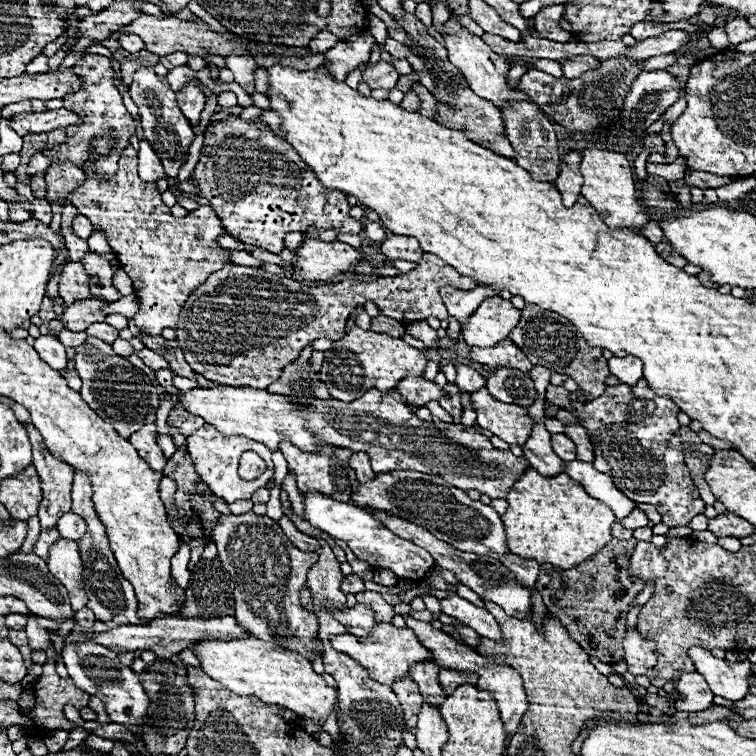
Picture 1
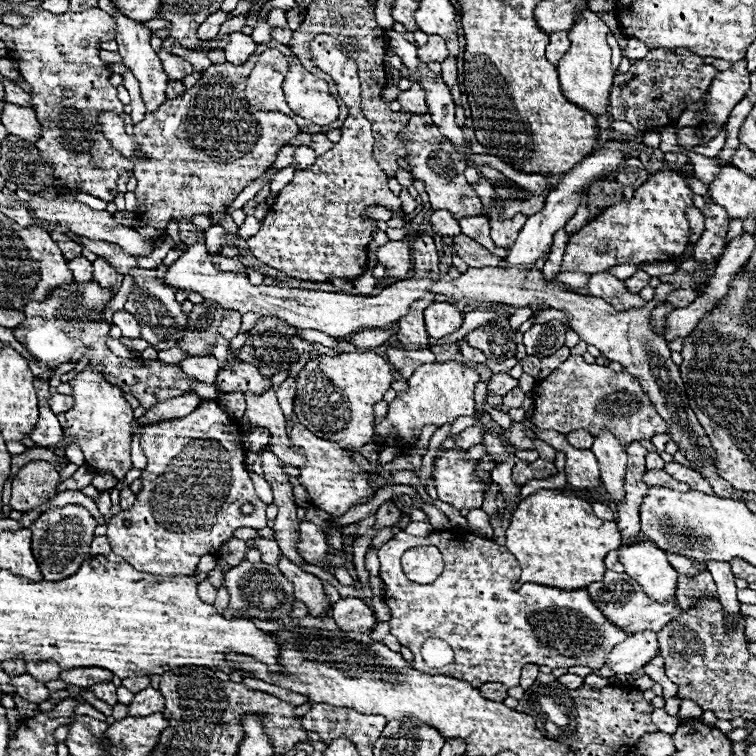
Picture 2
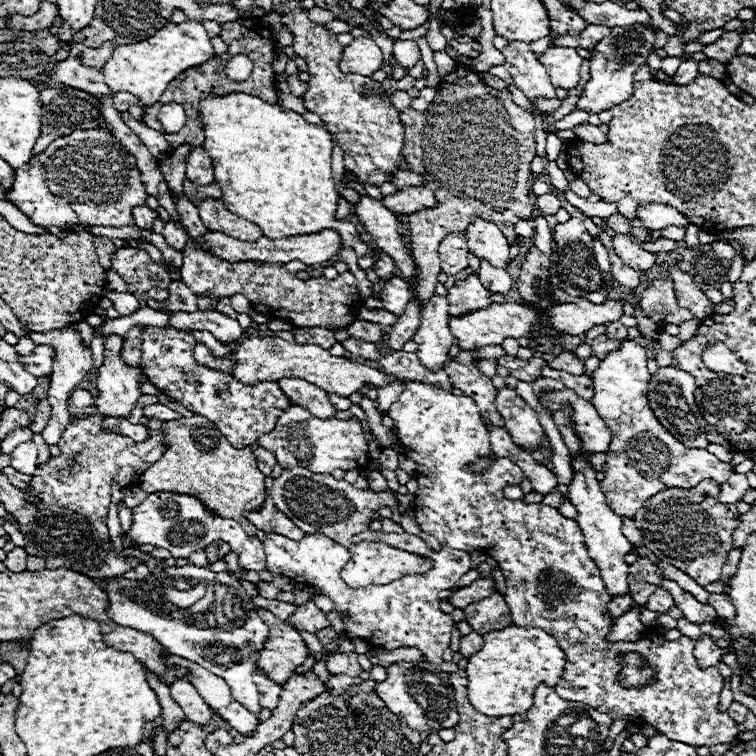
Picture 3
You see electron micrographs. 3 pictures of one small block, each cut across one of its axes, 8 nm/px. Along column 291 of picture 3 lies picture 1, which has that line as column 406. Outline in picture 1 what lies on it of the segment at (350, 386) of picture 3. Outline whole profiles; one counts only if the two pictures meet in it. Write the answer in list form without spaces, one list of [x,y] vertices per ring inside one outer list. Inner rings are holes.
[[[354,326],[324,352],[320,380],[330,390],[332,398],[346,402],[356,400],[356,396],[362,396],[368,388],[396,388],[396,384],[408,376],[422,376],[426,362],[428,358],[424,352],[408,346],[402,338]]]

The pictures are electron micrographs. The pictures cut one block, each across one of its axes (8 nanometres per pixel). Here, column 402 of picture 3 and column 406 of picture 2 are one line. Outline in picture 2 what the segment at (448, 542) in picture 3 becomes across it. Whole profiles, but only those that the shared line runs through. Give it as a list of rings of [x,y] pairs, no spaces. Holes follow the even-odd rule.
[[[458,362],[422,364],[408,378],[408,390],[400,392],[390,402],[386,418],[380,418],[380,416],[374,418],[374,434],[370,442],[378,448],[378,452],[386,448],[394,448],[402,452],[402,444],[410,446],[414,440],[418,440],[424,426],[436,424],[440,428],[444,424],[452,424],[460,416],[472,416],[474,414],[474,386],[478,380],[480,376],[474,370]]]

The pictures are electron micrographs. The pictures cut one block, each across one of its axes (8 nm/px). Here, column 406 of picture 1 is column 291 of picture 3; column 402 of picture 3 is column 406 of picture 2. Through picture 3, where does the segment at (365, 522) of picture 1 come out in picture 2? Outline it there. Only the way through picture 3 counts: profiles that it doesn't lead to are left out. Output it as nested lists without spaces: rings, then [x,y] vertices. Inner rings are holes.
[[[444,530],[424,538],[398,532],[378,550],[378,560],[380,578],[386,584],[384,602],[392,612],[390,634],[414,652],[414,668],[426,674],[446,674],[466,680],[474,688],[484,682],[500,682],[506,688],[514,688],[526,664],[550,668],[588,666],[592,672],[598,672],[606,666],[614,644],[632,636],[616,628],[596,608],[584,588],[558,590],[542,584],[524,584],[520,590],[512,590],[520,574],[518,560],[506,546],[470,532]],[[416,544],[432,544],[444,556],[444,572],[432,584],[414,584],[402,576],[400,558]],[[428,638],[446,640],[454,650],[454,662],[444,668],[428,668],[420,654]]]

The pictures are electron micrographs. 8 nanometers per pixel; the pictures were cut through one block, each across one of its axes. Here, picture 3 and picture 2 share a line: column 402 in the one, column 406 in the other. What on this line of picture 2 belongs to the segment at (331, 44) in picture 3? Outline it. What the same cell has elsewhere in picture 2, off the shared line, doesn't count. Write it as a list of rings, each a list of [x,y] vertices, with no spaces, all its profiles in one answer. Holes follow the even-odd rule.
[[[414,114],[400,134],[408,148],[406,162],[412,168],[414,180],[422,180],[426,186],[426,192],[430,196],[430,208],[432,210],[448,210],[456,220],[466,216],[482,216],[482,202],[472,190],[472,186],[464,178],[464,170],[468,160],[460,156],[454,146],[436,130],[436,126],[430,120],[430,114],[418,116]]]

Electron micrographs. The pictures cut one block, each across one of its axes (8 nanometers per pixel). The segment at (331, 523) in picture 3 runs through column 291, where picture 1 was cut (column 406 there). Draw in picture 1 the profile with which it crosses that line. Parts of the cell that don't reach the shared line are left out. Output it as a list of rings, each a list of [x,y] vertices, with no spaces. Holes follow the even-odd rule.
[[[396,470],[386,474],[376,474],[374,480],[360,484],[350,498],[356,506],[372,506],[384,508],[396,516],[404,516],[404,520],[412,520],[422,528],[428,528],[436,538],[452,544],[458,550],[484,554],[494,560],[502,560],[508,554],[506,532],[500,514],[482,504],[480,500],[472,500],[460,488],[450,486],[444,478],[416,472],[416,470]]]

